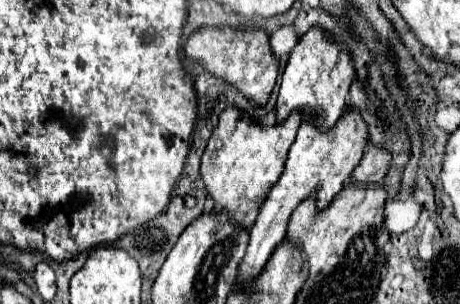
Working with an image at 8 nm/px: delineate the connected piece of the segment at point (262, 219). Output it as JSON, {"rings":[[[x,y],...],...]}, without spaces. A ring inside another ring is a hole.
{"rings":[[[345,108],[341,114],[341,120],[335,122],[335,126],[331,130],[315,130],[315,126],[311,126],[311,122],[301,122],[297,138],[289,148],[285,170],[283,170],[279,182],[273,186],[267,200],[263,202],[261,212],[259,212],[253,228],[249,230],[247,254],[245,254],[245,258],[239,266],[239,274],[237,274],[239,286],[247,286],[251,280],[255,280],[261,274],[269,256],[273,254],[277,244],[285,238],[287,222],[289,222],[293,210],[309,194],[317,192],[317,208],[323,210],[343,188],[343,182],[345,182],[345,178],[351,176],[351,172],[353,172],[353,180],[361,180],[361,182],[381,182],[385,178],[385,174],[389,172],[389,166],[391,166],[389,150],[379,148],[379,146],[367,148],[367,144],[369,144],[369,130],[357,108]]]}

